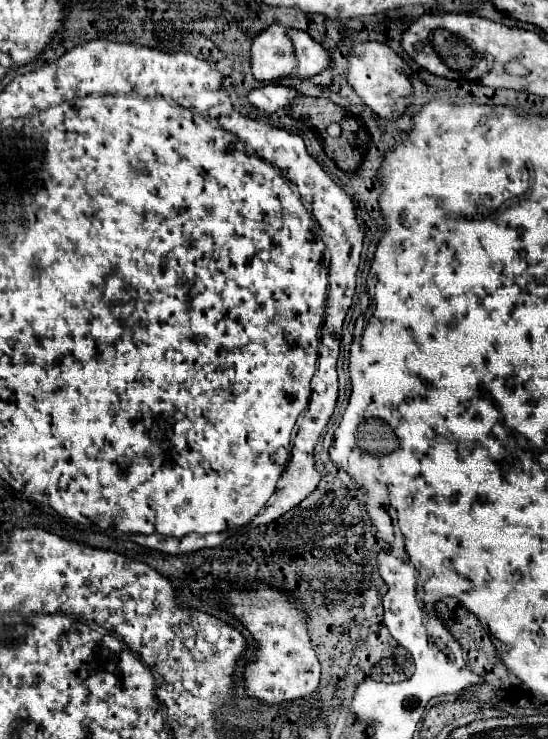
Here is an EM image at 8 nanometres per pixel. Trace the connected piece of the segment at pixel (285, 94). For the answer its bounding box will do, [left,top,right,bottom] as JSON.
[247,83,299,113]

